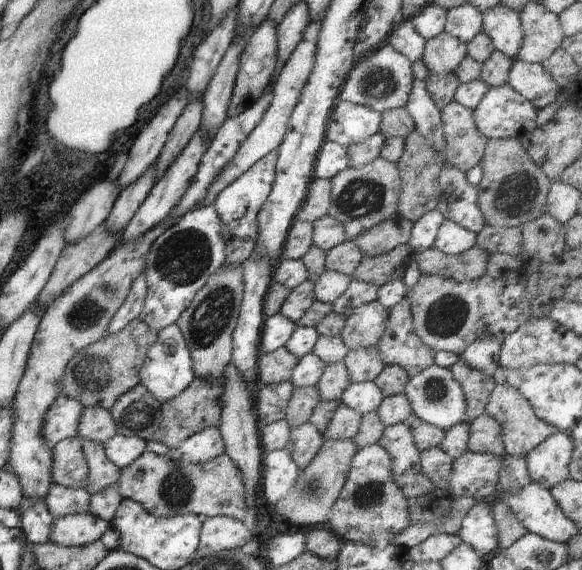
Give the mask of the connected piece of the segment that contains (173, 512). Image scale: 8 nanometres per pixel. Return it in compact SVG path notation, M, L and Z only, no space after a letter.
M146 451L134 463L119 469L119 493L136 501L156 518L196 514L202 518L229 516L244 521L249 504L240 473L226 453L205 463L192 464Z

